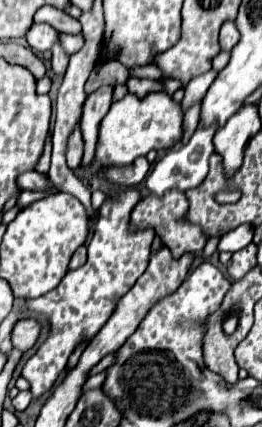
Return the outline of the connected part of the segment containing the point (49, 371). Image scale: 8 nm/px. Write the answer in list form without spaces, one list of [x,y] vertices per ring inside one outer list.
[[[128,190],[106,200],[98,210],[100,218],[94,228],[94,238],[88,244],[88,262],[76,270],[68,270],[62,282],[48,294],[26,298],[28,308],[32,312],[44,314],[50,322],[48,338],[38,346],[36,354],[28,358],[22,368],[22,376],[30,382],[32,398],[40,398],[54,386],[58,376],[64,372],[68,356],[76,350],[78,344],[90,342],[98,334],[98,330],[110,318],[118,298],[124,296],[136,278],[145,272],[156,232],[152,228],[132,228],[130,212],[138,198],[138,190]]]

